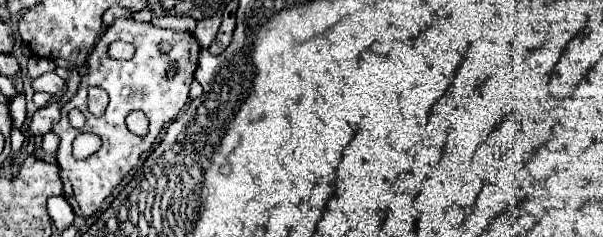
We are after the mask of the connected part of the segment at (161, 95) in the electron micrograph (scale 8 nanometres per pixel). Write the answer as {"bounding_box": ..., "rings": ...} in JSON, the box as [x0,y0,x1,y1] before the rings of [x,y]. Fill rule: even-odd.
{"bounding_box":[53,18,201,216],"rings":[[[129,18],[115,20],[115,24],[109,26],[107,32],[101,36],[101,40],[97,42],[95,50],[91,52],[91,56],[87,60],[89,72],[87,72],[87,76],[83,76],[79,92],[75,94],[75,98],[71,102],[67,102],[61,108],[61,122],[53,126],[53,132],[57,132],[61,138],[61,144],[57,150],[57,164],[61,168],[61,180],[65,186],[65,200],[71,204],[71,208],[77,216],[93,216],[101,208],[105,198],[111,196],[111,192],[123,182],[123,178],[129,174],[129,170],[137,166],[141,154],[145,154],[153,146],[153,142],[157,140],[157,136],[165,128],[165,124],[169,124],[171,120],[177,118],[177,114],[181,112],[181,108],[185,106],[185,102],[189,98],[189,88],[191,88],[193,74],[197,68],[199,50],[201,48],[197,44],[197,40],[189,32],[163,30],[163,28],[155,28],[151,24],[145,24],[145,22],[143,24],[133,22]],[[113,40],[133,44],[135,46],[133,58],[131,60],[111,58],[107,54],[107,46]],[[159,42],[169,42],[173,46],[171,52],[161,54]],[[169,64],[175,64],[175,74],[171,78],[167,78]],[[89,86],[103,88],[109,94],[109,106],[107,106],[105,114],[99,118],[87,110]],[[73,108],[81,110],[87,118],[87,122],[81,130],[77,130],[69,124],[67,112]],[[133,110],[143,110],[145,116],[149,118],[149,132],[145,136],[135,136],[125,126],[125,118]],[[79,132],[91,132],[91,134],[101,136],[101,140],[103,140],[101,150],[85,160],[75,160],[71,154],[71,142],[75,140],[75,136]]]}

